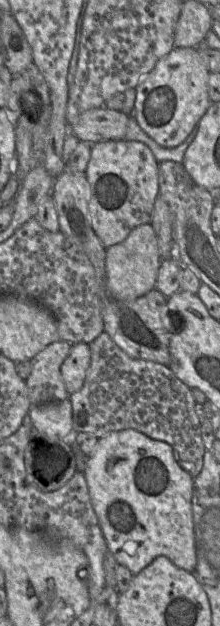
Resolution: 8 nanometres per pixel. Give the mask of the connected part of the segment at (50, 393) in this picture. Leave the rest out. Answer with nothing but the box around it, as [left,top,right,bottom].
[25,340,72,406]

